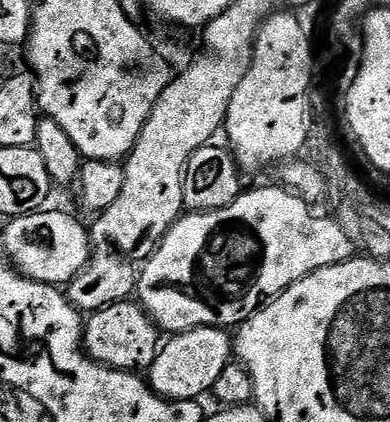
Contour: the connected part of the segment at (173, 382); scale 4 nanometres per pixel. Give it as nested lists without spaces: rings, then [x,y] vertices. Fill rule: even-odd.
[[[199,327],[193,331],[182,331],[171,336],[156,352],[154,365],[146,378],[153,391],[169,401],[196,401],[199,395],[208,395],[214,381],[234,359],[234,339],[227,330],[219,327]]]

